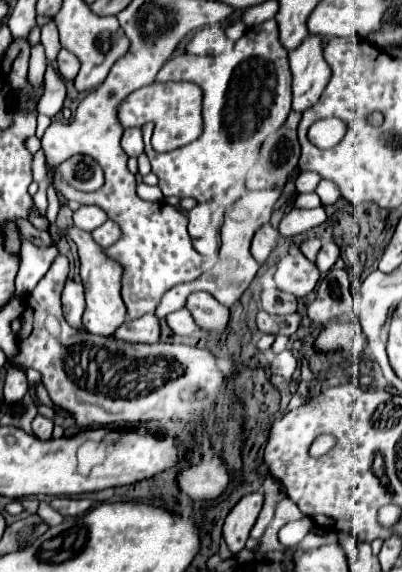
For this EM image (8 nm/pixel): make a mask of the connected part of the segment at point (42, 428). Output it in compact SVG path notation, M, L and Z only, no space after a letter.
M36 417L32 421L32 435L38 437L38 439L50 439L52 437L52 427L54 423L46 417Z

